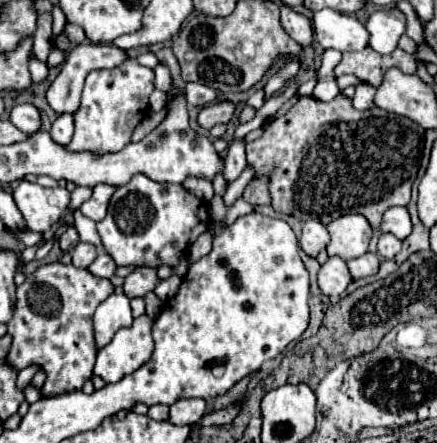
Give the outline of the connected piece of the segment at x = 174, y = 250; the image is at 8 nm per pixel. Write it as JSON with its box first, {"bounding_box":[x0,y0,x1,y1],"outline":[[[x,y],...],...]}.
{"bounding_box":[97,175,209,267],"outline":[[[135,175],[111,197],[107,217],[97,223],[97,231],[107,253],[117,265],[175,267],[181,251],[209,227],[209,207],[203,199],[191,195],[183,185],[153,183],[145,175]]]}

